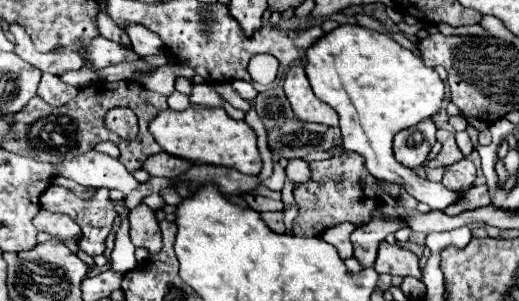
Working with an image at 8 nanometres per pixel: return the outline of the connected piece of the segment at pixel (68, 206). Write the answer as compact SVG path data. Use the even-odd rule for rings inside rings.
M50 185L42 195L40 195L40 205L48 211L54 211L54 213L68 213L82 229L82 249L88 253L88 255L100 255L104 253L104 241L112 229L112 223L114 223L114 217L116 217L116 211L112 207L112 201L110 201L110 195L108 195L108 189L96 189L94 191L94 197L92 199L82 199L78 195L74 195L74 191L66 189L66 187L60 187L60 185Z

